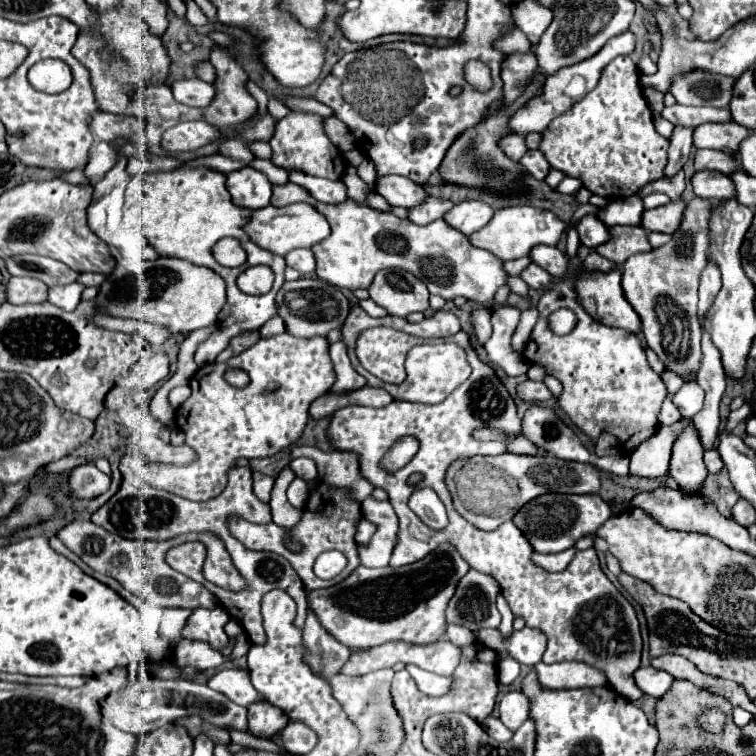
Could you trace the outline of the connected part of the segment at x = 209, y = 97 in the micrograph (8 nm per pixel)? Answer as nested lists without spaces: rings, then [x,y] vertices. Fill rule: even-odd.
[[[188,78],[188,80],[178,80],[172,82],[172,94],[180,104],[186,106],[194,106],[194,108],[204,108],[210,106],[214,96],[216,96],[216,88],[200,78]]]

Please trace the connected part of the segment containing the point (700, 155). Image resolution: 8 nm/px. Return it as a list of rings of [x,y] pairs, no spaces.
[[[698,150],[694,166],[696,170],[716,170],[730,176],[738,170],[738,156],[722,150]]]

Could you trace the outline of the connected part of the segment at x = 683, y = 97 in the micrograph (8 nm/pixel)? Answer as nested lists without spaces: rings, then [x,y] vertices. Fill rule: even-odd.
[[[692,72],[684,74],[684,78],[676,82],[672,94],[678,100],[678,104],[706,104],[716,108],[728,108],[734,84],[736,78],[732,76]]]

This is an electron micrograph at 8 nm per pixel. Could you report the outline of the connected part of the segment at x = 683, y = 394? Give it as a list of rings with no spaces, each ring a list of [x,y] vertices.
[[[686,382],[674,396],[674,404],[684,418],[692,418],[704,406],[704,390],[696,382]]]

